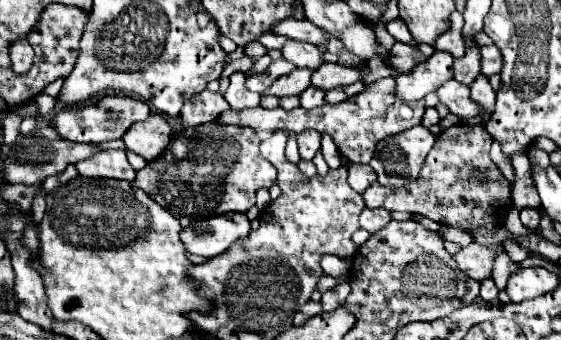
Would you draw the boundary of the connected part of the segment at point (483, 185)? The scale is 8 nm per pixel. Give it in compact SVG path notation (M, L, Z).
M458 124L438 134L434 148L430 150L424 168L418 180L410 182L404 188L386 188L374 182L364 194L368 208L386 208L386 210L404 210L420 216L428 216L446 226L454 226L466 232L472 232L478 226L494 228L502 222L504 208L506 212L512 206L510 184L490 158L492 138L484 126Z

